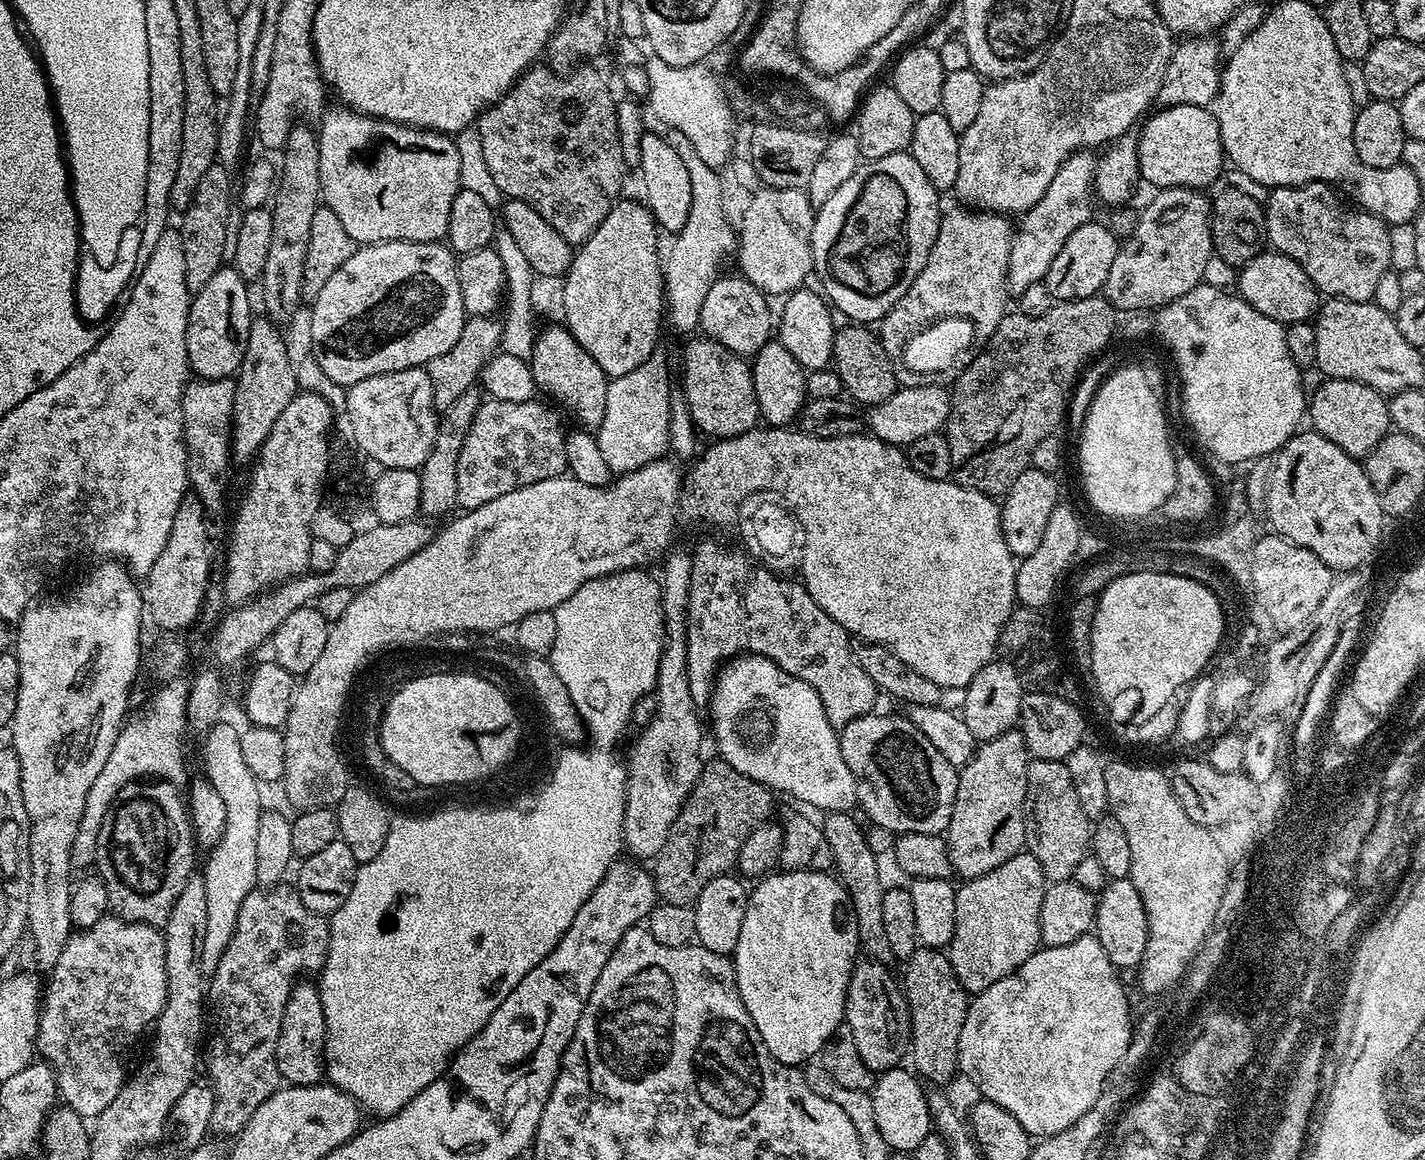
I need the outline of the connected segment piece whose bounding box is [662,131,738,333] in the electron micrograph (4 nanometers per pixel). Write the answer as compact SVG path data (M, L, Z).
M669 131L667 138L678 150L678 154L682 154L686 170L690 170L690 218L686 218L686 226L682 226L682 230L671 237L672 245L666 248L666 255L662 260L666 320L667 323L672 323L676 332L695 333L700 323L702 302L712 283L721 275L720 267L723 266L724 259L737 247L738 232L727 220L722 208L719 171L698 158L685 134Z

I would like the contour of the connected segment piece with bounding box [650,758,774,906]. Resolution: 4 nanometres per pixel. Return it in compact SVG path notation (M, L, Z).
M713 758L700 770L698 782L690 790L662 850L651 865L656 895L666 904L695 905L698 894L710 878L731 873L742 850L742 842L769 819L774 792L746 774L734 770L724 760Z

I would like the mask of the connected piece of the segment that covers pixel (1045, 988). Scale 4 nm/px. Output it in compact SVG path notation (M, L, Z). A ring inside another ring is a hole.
M1094 934L1078 938L1066 946L1041 947L1040 951L1026 958L1026 962L1022 962L1022 966L1014 974L1002 978L1002 982L994 982L994 986L971 997L966 1022L962 1022L962 1034L958 1038L959 1071L965 1072L976 1083L976 1088L980 1091L979 1095L983 1099L1002 1106L1002 1110L1010 1110L1010 1114L1014 1114L1014 1118L1022 1122L1029 1136L1047 1138L1058 1135L1059 1132L1076 1124L1091 1109L1103 1090L1108 1075L1114 1070L1115 1063L1126 1052L1127 1044L1131 1041L1134 1014L1132 1016L1132 1008L1128 1005L1128 992L1124 989L1120 976L1121 973L1110 962L1110 958L1106 958L1106 950L1102 950L1102 942L1098 942Z

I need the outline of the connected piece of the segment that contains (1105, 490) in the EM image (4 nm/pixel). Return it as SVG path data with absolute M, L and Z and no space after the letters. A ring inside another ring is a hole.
M1135 366L1120 368L1113 376L1105 378L1104 385L1097 390L1084 416L1084 433L1080 436L1080 476L1084 479L1084 492L1089 502L1097 508L1101 517L1109 513L1143 514L1160 504L1174 485L1170 454L1174 444L1170 439L1167 419L1154 399L1152 385L1152 382L1140 377Z

